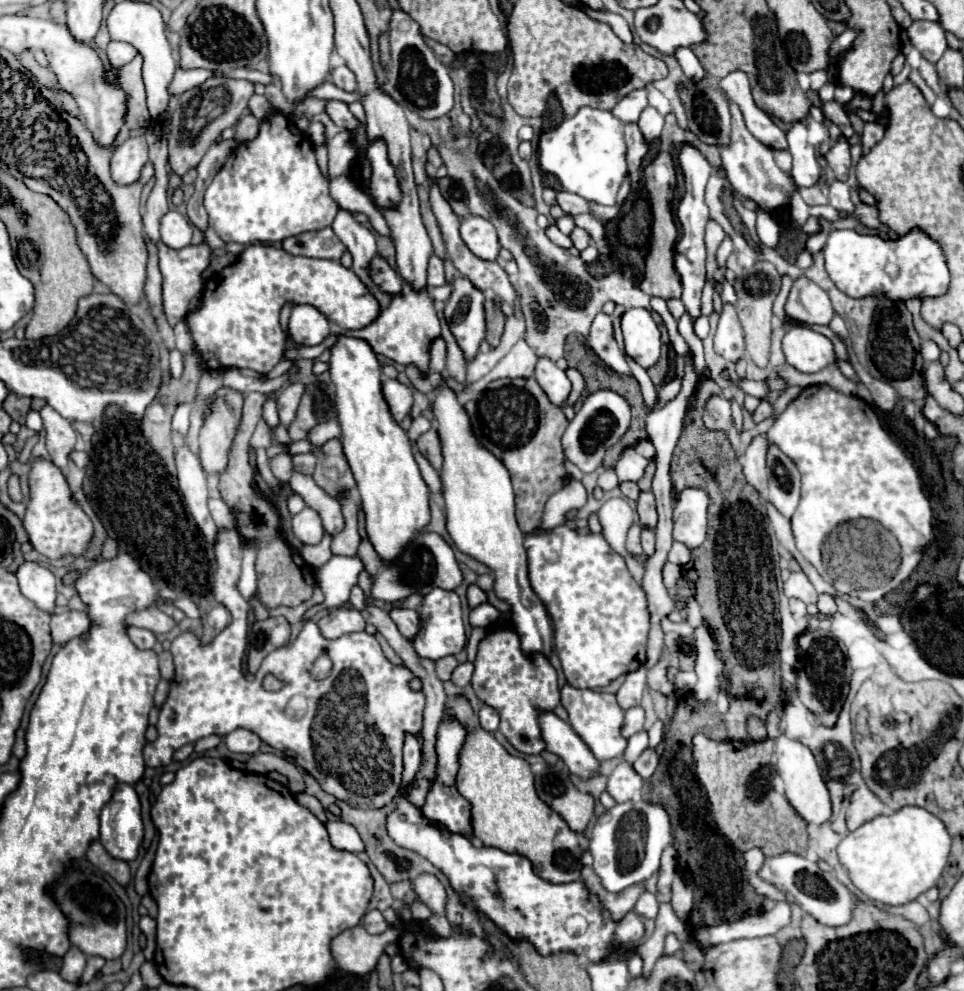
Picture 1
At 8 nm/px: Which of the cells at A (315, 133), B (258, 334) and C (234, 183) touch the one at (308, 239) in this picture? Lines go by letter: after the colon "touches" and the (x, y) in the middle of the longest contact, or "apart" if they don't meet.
A: apart
B: touches (306, 255)
C: touches (303, 232)

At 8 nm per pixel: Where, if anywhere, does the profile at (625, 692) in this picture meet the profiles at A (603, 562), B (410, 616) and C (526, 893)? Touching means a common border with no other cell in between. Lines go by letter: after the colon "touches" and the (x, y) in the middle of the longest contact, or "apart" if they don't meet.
A: touches (630, 671)
B: apart
C: apart

